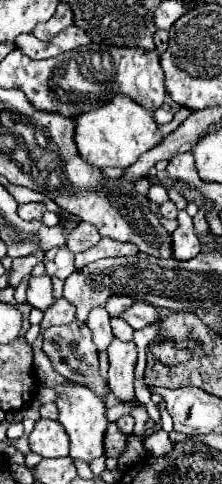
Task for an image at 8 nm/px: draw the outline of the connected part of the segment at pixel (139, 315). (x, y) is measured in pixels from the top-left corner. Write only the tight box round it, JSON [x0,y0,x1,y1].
[121,300,159,330]

